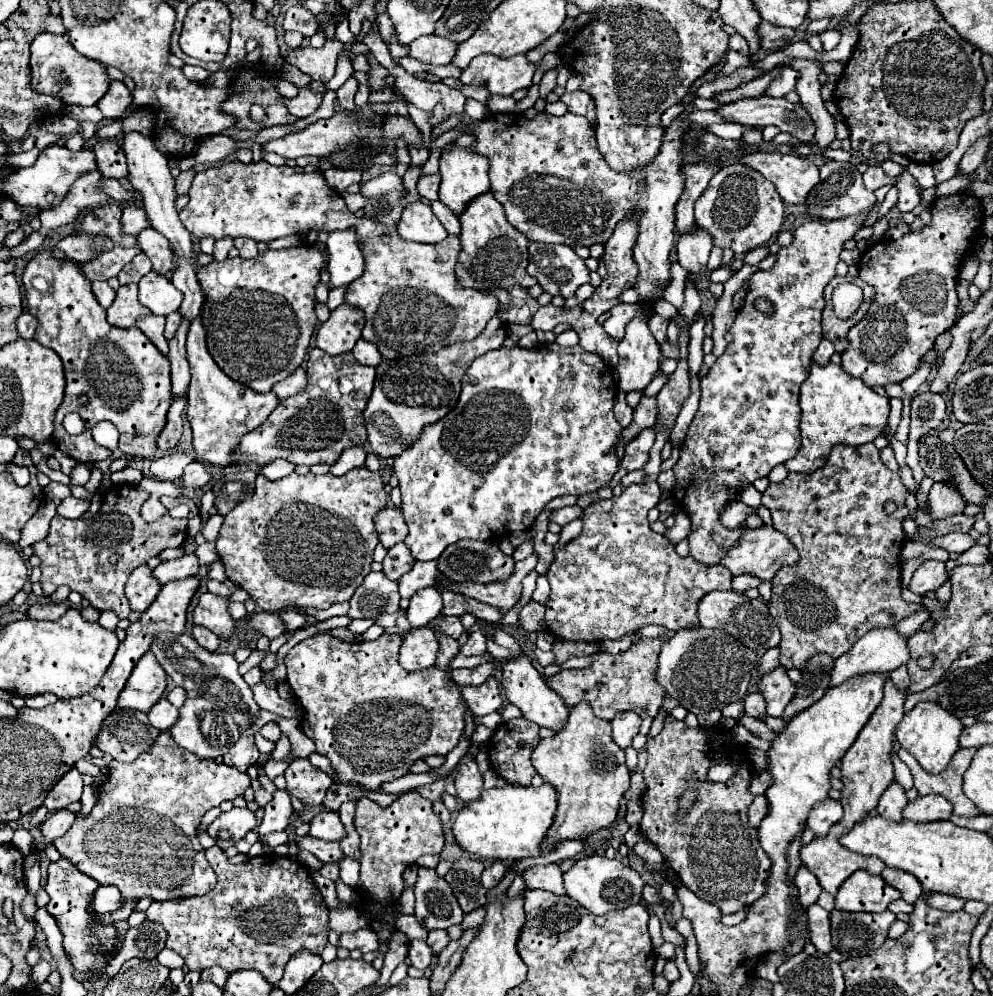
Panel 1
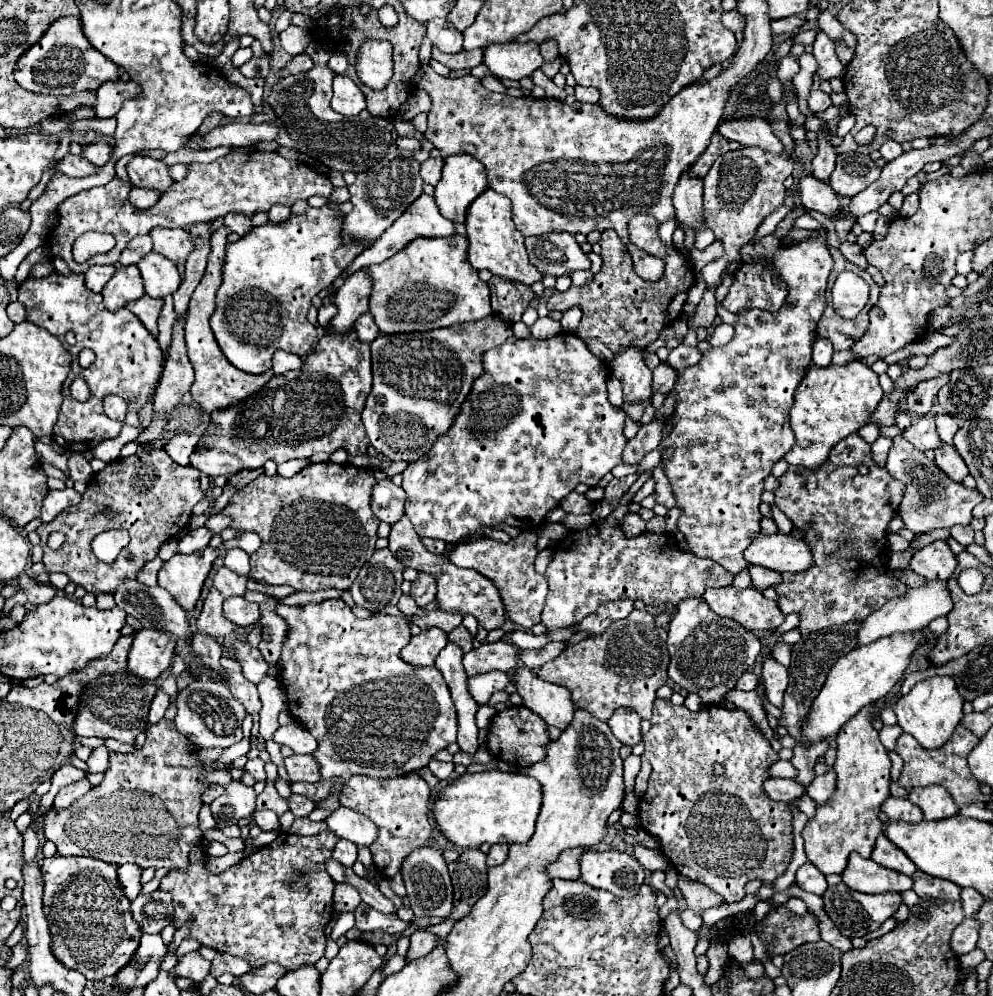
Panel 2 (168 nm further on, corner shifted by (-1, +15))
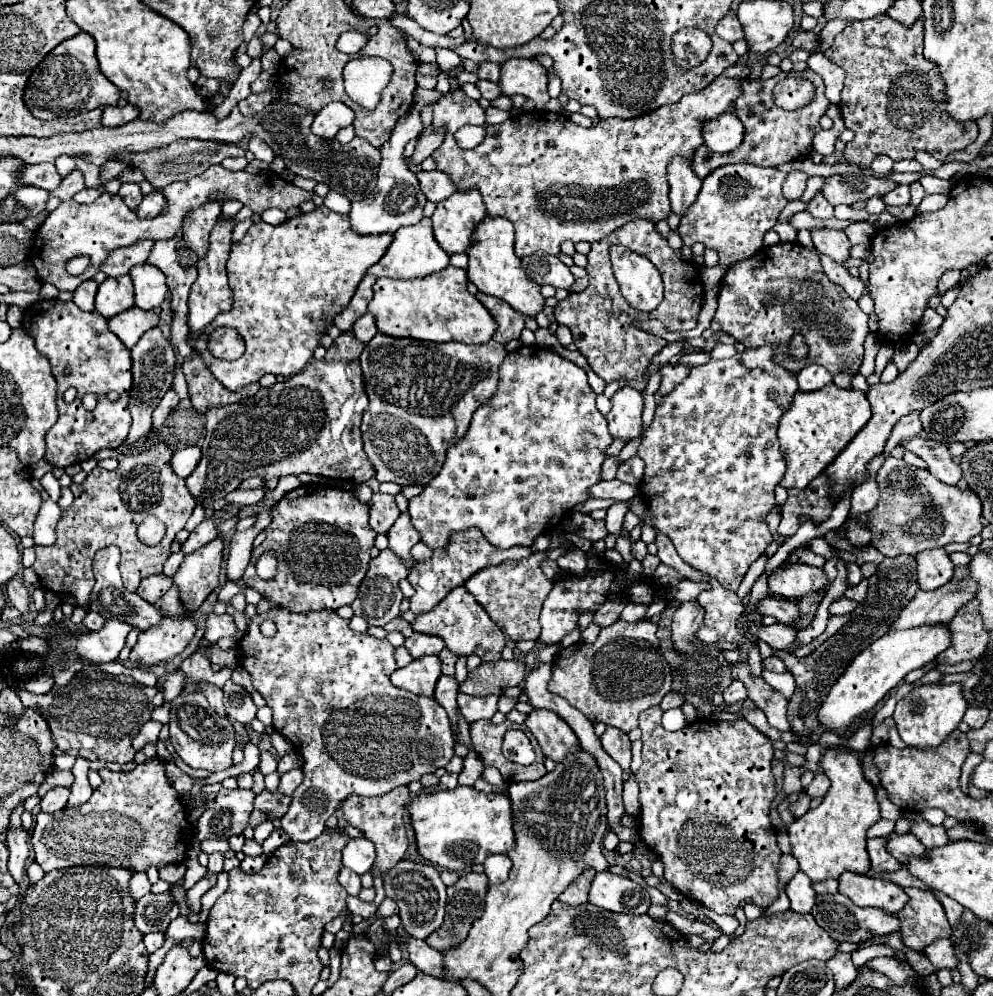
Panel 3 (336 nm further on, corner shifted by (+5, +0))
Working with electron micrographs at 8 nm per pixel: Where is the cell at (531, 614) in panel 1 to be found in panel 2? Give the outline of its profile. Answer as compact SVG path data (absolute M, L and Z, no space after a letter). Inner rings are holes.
M521 532L517 538L509 540L507 544L497 542L493 538L485 538L485 536L463 536L459 542L453 544L453 550L449 550L449 560L455 566L461 568L473 568L477 572L481 572L483 576L489 576L489 580L493 580L493 584L497 584L501 598L505 602L505 610L507 616L523 626L525 630L531 630L535 624L541 622L541 612L545 606L545 598L547 598L547 578L539 576L533 568L535 556L537 556L537 538L535 532Z

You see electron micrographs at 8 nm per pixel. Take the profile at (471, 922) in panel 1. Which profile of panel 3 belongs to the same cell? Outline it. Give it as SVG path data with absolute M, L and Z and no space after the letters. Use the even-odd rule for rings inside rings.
M405 937L407 939L407 947L409 947L409 961L421 971L427 973L431 977L441 977L443 979L443 955L429 947L425 941L415 939L415 937Z

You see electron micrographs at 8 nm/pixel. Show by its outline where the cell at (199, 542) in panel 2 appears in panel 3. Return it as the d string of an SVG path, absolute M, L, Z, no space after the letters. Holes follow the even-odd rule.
M205 519L203 523L199 523L199 525L195 527L195 531L189 535L189 539L181 545L183 553L193 553L193 551L201 549L201 547L207 545L211 539L215 539L217 533L219 533L219 531L217 531L217 525L215 525L211 519Z

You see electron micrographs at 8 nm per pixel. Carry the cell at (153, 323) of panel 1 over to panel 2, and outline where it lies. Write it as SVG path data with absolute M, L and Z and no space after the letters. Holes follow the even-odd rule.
M143 296L135 302L129 302L127 308L145 324L145 328L157 336L157 318L159 318L159 312L163 308L163 300L155 300L151 296Z

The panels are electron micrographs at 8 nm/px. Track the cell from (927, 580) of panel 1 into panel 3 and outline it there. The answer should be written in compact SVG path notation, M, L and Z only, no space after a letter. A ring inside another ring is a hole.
M929 549L917 555L917 581L925 591L943 587L953 577L955 565L945 549Z

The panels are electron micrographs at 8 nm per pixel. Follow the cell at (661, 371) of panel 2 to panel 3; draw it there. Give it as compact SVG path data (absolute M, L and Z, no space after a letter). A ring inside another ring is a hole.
M667 363L661 367L661 387L659 387L659 393L661 395L667 395L675 385L679 385L689 373L689 367L683 365L683 363Z

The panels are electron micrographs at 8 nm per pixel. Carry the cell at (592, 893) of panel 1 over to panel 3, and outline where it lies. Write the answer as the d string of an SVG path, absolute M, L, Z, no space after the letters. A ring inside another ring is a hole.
M609 871L595 875L589 889L589 901L601 909L615 913L625 911L631 915L643 915L651 907L651 897L645 887Z

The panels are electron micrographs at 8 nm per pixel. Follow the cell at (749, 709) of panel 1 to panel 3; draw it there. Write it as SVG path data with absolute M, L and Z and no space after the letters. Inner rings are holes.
M731 681L731 685L723 691L723 699L725 703L739 703L747 699L747 691L745 685L741 681Z

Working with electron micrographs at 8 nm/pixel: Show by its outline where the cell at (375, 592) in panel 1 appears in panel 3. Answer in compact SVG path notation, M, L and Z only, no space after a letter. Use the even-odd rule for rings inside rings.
M389 547L383 549L379 553L379 557L375 557L369 565L369 571L359 587L359 595L357 599L353 601L353 611L355 615L361 615L367 619L369 625L387 625L389 621L397 619L401 613L399 613L399 605L401 605L401 599L403 599L403 593L399 589L399 581L405 579L409 575L409 571L413 569L413 565L409 563L403 563L403 559L399 559Z

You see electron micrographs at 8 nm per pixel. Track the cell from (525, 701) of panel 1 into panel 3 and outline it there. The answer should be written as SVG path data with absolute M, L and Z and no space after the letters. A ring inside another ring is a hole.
M537 709L527 715L529 731L535 735L541 751L545 757L553 759L555 763L561 763L563 757L567 757L571 751L579 751L579 741L575 739L575 733L559 715Z

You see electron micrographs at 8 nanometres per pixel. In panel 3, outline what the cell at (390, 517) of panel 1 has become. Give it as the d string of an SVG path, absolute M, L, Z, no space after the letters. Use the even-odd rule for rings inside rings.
M383 493L373 495L369 509L371 509L369 523L371 523L371 529L377 533L387 533L391 525L395 523L395 519L401 515L401 511L395 505L393 495L383 495Z

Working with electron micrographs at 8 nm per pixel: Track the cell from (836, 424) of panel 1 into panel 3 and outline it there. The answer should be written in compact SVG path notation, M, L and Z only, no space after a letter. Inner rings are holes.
M829 383L819 391L797 391L789 411L779 423L779 443L787 463L787 473L781 479L785 489L803 489L815 479L843 449L845 445L865 427L871 419L871 407L863 391L839 389Z

